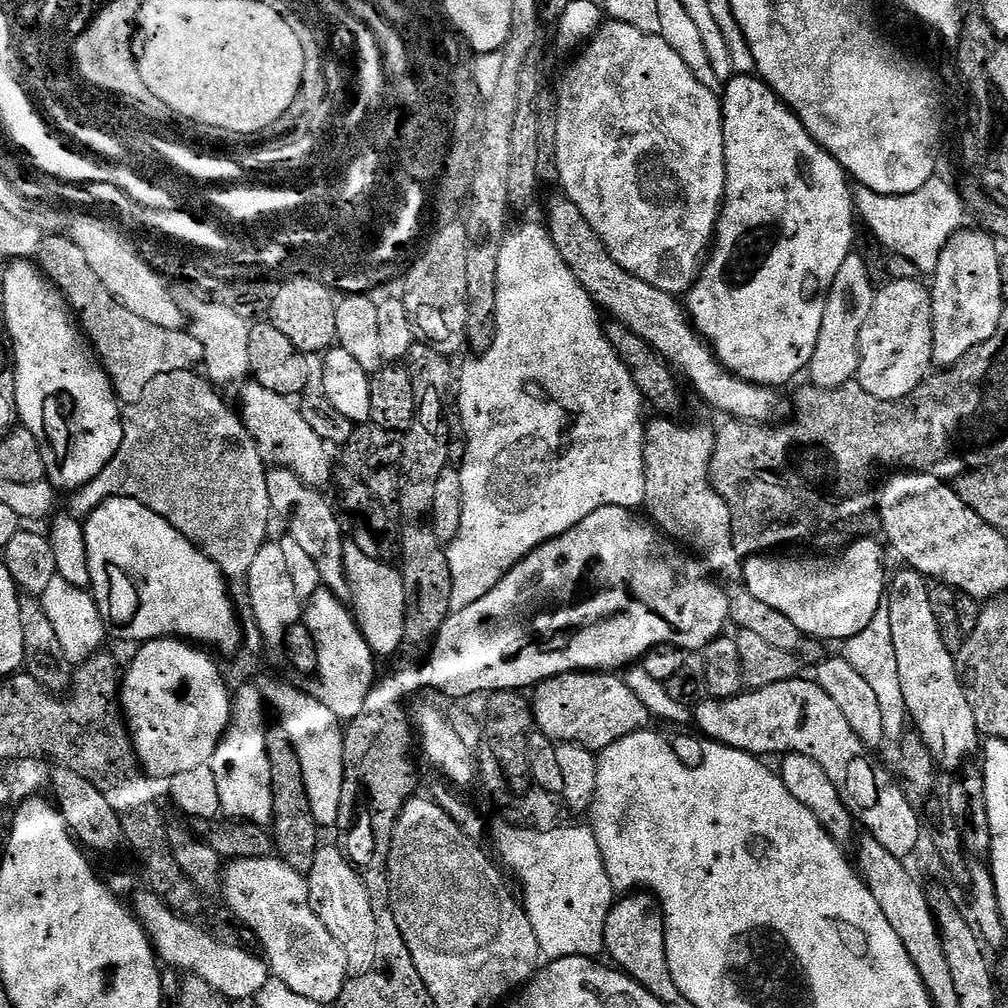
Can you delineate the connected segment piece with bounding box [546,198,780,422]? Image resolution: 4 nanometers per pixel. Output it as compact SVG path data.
M559 199L548 208L548 234L558 254L562 254L566 266L570 266L574 278L578 278L580 285L591 294L597 309L605 313L608 311L615 323L624 324L634 334L646 338L646 342L650 342L650 346L677 373L683 376L684 372L683 379L690 380L708 403L713 404L718 411L725 412L725 417L749 422L775 421L780 412L780 400L776 397L779 395L773 389L751 384L749 380L741 380L729 372L712 351L711 344L696 331L685 305L681 301L679 304L676 301L679 299L673 293L658 290L650 286L650 282L642 282L642 278L618 266L618 262L614 262L606 250L602 238L598 238L590 222L582 218L582 210L578 210L572 200Z

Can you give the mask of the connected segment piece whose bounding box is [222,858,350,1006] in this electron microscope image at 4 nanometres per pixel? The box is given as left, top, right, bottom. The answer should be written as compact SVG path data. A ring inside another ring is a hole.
M279 858L234 860L223 869L223 892L232 915L255 934L259 947L264 947L263 955L275 979L321 1006L343 997L350 980L348 959L334 934L326 930L301 873Z

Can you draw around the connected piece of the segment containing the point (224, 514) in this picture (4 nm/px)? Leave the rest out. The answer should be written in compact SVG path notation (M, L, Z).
M195 371L158 374L158 378L154 378L154 382L150 382L150 386L146 386L146 390L142 393L142 398L138 398L138 402L129 404L123 409L124 437L122 438L122 446L118 446L118 454L114 454L112 461L89 484L75 489L71 493L72 509L70 509L70 512L73 517L87 518L99 504L106 502L110 498L130 498L131 500L137 500L138 502L142 502L142 506L154 510L154 514L166 518L170 522L170 526L174 526L174 530L178 530L190 542L198 545L220 567L222 574L229 581L243 581L248 575L250 566L254 566L254 562L258 558L258 550L262 550L262 546L269 539L268 523L274 520L272 503L270 502L270 490L268 489L269 469L264 463L264 459L254 442L254 438L246 430L244 421L234 411L233 405L231 408L216 393L219 391L203 375L200 375L201 377L196 375L200 374L197 374Z

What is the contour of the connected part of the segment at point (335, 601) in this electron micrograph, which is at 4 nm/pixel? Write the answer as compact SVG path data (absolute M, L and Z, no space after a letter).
M320 586L317 589L309 600L307 597L302 617L302 622L308 627L310 634L314 634L314 642L318 646L316 677L307 681L306 688L314 698L330 706L330 710L334 710L340 721L347 722L355 716L365 715L366 705L374 691L372 679L376 676L377 661L372 647L360 632L349 605L339 600L329 588Z

